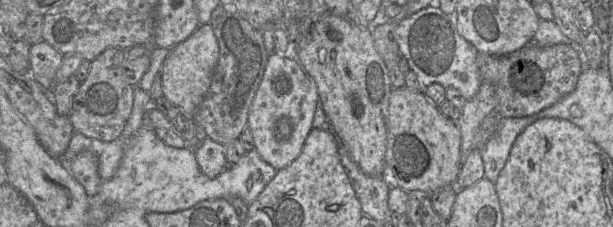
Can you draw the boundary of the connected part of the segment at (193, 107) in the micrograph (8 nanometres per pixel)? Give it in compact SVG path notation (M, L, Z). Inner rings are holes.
M199 25L190 37L171 50L162 64L162 89L166 98L193 117L209 92L218 59L219 46L212 26Z

